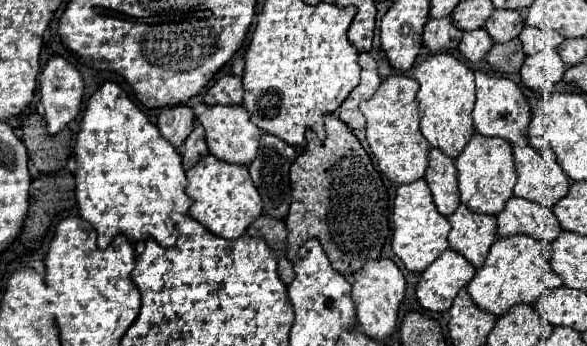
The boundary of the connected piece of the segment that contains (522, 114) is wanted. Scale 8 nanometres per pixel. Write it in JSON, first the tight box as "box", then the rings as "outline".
{"box":[473,71,531,145],"outline":[[[483,71],[475,73],[475,83],[477,83],[477,101],[473,109],[475,129],[485,137],[507,139],[511,145],[517,145],[521,139],[525,139],[525,131],[531,121],[531,109],[521,89],[507,77],[493,77]]]}

